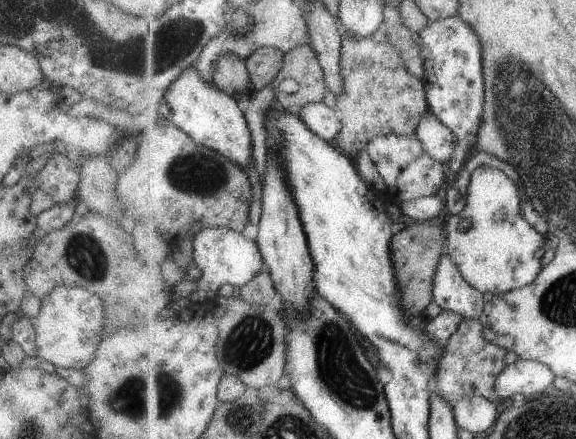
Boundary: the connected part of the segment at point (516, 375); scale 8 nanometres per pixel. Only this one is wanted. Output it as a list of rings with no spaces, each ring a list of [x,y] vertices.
[[[519,359],[507,367],[495,389],[504,399],[510,399],[515,394],[533,397],[543,393],[556,379],[556,374],[547,365]]]

